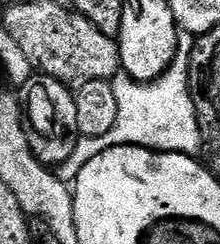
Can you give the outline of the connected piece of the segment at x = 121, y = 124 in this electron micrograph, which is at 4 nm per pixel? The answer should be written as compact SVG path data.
M180 31L179 45L175 51L175 57L171 65L160 74L156 80L148 84L141 84L139 81L126 74L120 74L111 81L113 86L113 98L117 98L117 122L113 122L109 134L100 136L84 136L76 139L75 149L69 158L65 158L60 164L54 165L53 171L61 183L68 186L74 185L75 179L81 174L81 170L97 154L101 154L110 148L116 148L122 144L136 144L139 148L149 148L152 152L179 152L182 156L198 157L203 151L203 139L195 113L195 103L191 97L191 50L193 47L193 36L190 32Z

